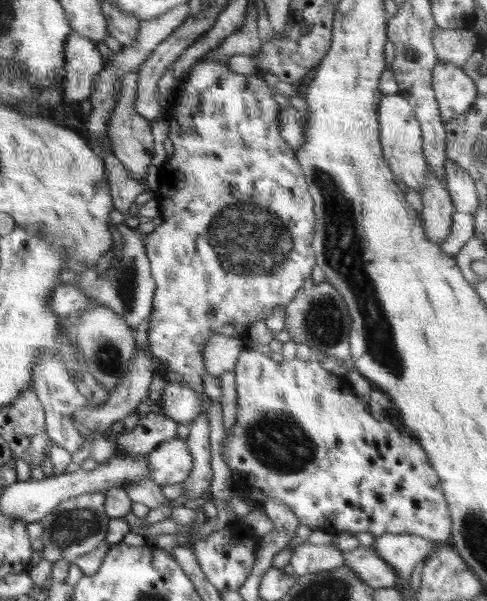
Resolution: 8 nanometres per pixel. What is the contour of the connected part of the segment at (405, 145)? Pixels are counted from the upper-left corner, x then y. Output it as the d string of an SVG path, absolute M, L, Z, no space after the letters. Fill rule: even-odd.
M399 94L386 95L380 99L377 117L379 119L382 152L392 174L409 189L421 195L429 168L422 151L421 127L415 118L413 107L405 97Z

